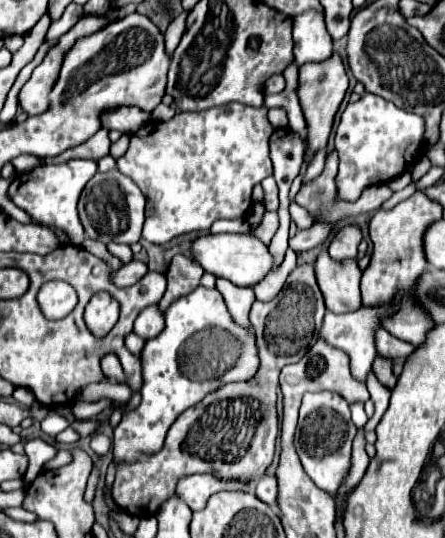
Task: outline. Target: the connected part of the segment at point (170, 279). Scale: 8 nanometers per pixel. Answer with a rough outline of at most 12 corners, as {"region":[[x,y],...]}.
{"region":[[173,256],[165,276],[161,312],[199,286],[203,268],[193,258]]}

